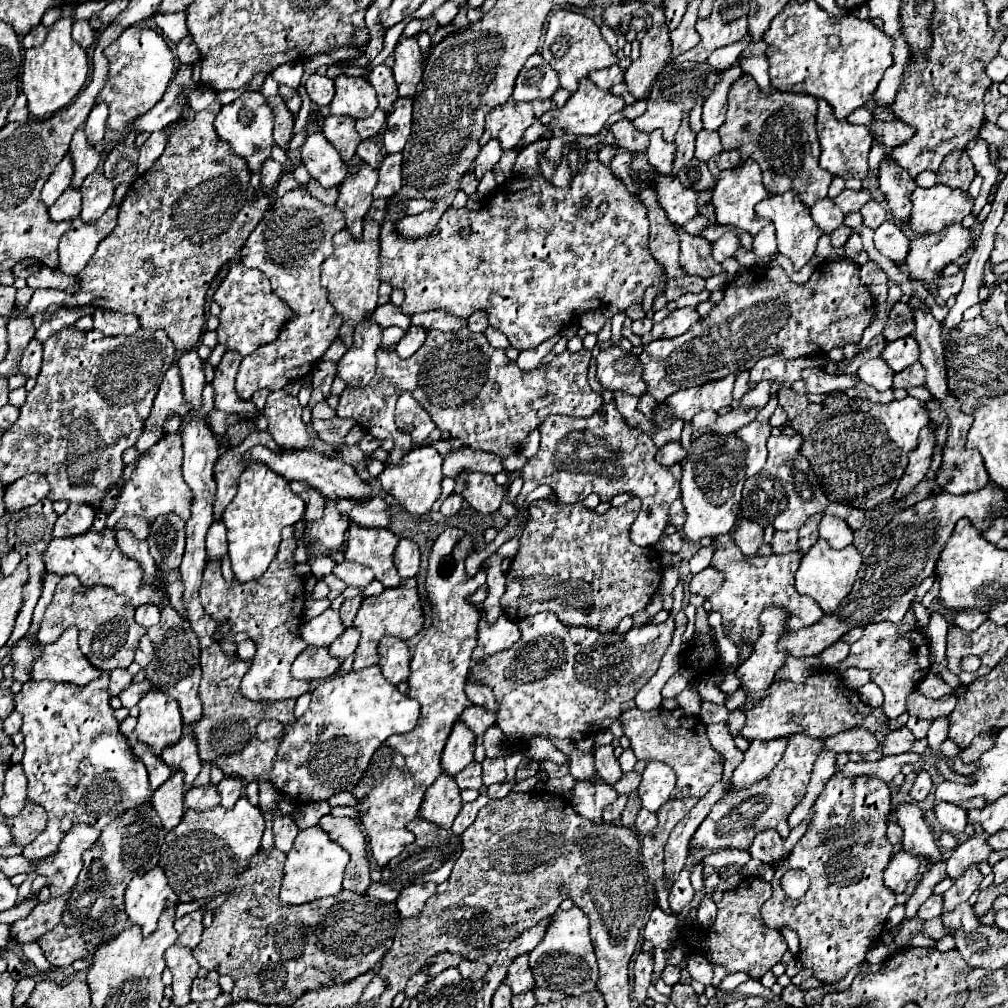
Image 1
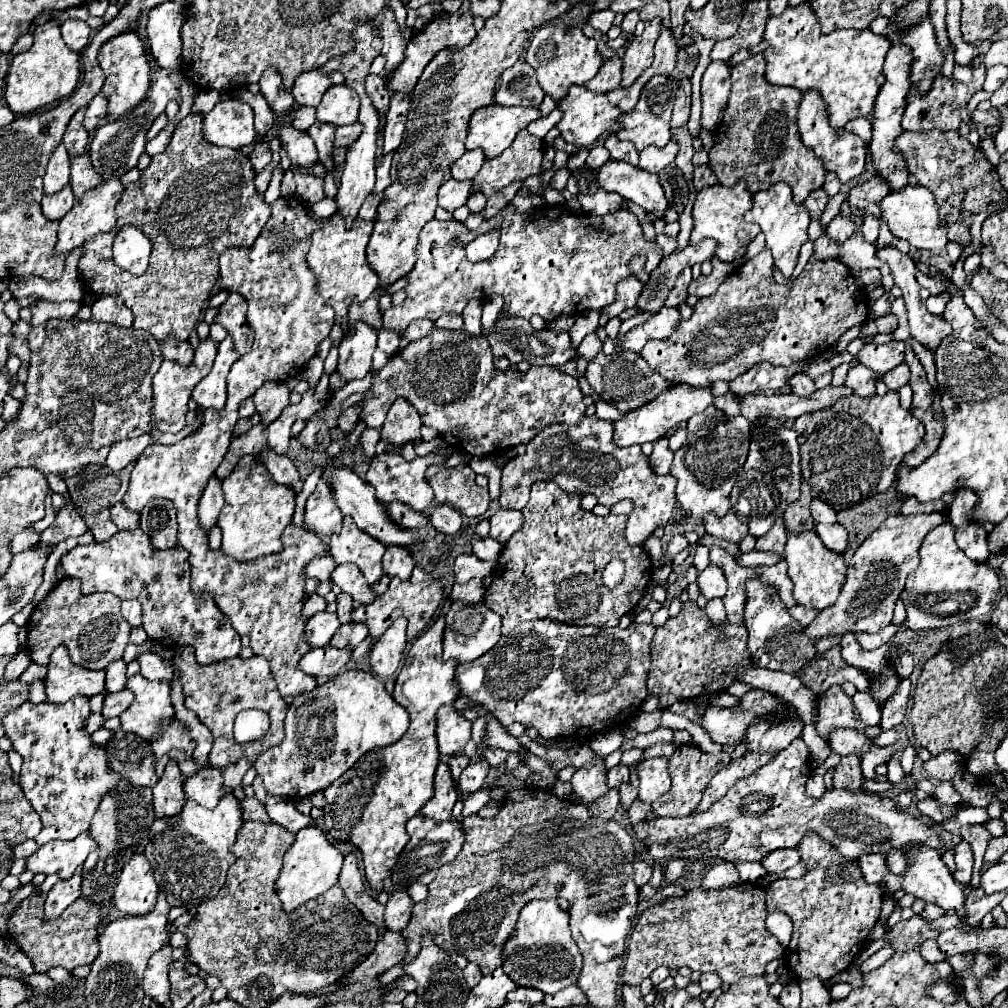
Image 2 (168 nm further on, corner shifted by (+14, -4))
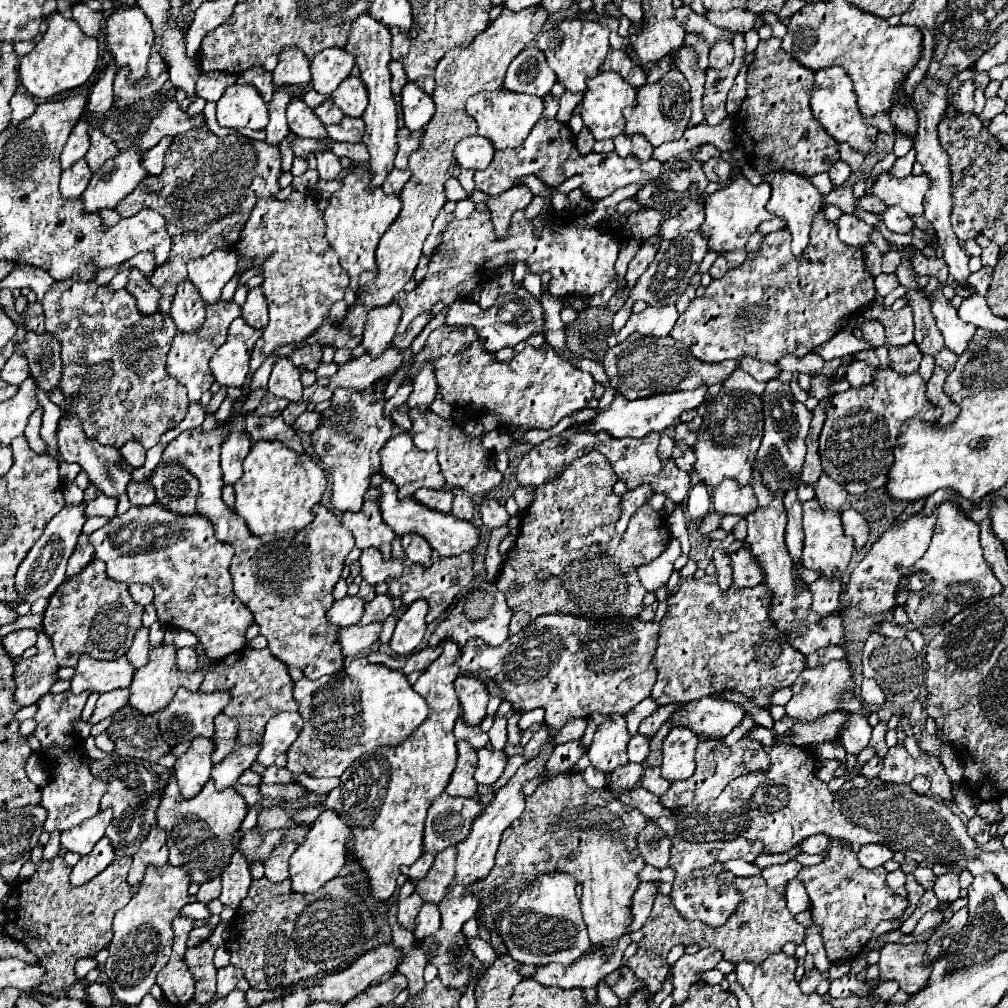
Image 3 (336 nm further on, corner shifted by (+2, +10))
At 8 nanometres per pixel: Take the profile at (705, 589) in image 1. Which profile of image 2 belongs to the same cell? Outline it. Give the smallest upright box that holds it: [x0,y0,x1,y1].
[697,566,727,600]

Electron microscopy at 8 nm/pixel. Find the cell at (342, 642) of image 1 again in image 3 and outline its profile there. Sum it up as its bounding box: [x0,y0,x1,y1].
[359,596,393,626]

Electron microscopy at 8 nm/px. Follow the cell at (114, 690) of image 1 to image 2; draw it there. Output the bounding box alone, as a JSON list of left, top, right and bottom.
[105,658,127,692]

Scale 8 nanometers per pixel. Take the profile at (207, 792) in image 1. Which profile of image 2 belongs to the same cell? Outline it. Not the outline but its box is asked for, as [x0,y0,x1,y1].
[185,766,225,810]

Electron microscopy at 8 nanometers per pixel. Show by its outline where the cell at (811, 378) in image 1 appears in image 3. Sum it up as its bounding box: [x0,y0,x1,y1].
[779,352,823,374]

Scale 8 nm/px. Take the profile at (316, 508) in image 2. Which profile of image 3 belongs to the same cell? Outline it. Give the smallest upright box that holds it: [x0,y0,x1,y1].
[311,382,393,512]

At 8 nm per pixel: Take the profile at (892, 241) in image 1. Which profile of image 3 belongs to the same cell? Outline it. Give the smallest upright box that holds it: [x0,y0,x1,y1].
[931,290,975,356]

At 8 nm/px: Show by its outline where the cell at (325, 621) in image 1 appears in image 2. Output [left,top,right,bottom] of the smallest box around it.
[305,612,341,648]

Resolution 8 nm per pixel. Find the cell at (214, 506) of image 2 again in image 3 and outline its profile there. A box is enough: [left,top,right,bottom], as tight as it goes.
[221,432,251,484]

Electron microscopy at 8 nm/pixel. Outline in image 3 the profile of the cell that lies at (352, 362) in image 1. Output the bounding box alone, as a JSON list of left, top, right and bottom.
[361,302,401,358]

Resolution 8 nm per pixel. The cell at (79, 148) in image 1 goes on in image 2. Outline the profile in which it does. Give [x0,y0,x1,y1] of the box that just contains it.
[63,106,89,156]

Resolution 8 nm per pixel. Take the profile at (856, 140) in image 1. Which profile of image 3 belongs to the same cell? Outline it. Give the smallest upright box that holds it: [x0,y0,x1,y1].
[811,66,877,154]

